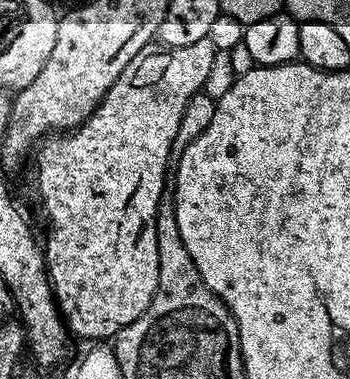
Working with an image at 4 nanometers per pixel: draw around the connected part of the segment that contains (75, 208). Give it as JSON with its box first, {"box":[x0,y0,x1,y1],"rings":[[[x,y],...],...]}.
{"box":[33,36,216,342],"rings":[[[210,36],[201,38],[201,42],[193,42],[189,46],[173,46],[168,48],[166,44],[160,44],[158,42],[152,42],[145,45],[145,47],[138,52],[136,56],[131,59],[129,66],[125,66],[125,70],[121,70],[121,78],[117,78],[117,82],[113,82],[113,86],[109,86],[107,93],[103,95],[103,100],[93,110],[91,117],[78,128],[68,131],[66,134],[51,134],[46,137],[34,149],[33,160],[35,156],[35,184],[39,187],[39,200],[43,203],[43,212],[47,215],[47,244],[45,240],[45,255],[47,257],[47,272],[51,276],[51,287],[55,289],[55,298],[59,301],[59,310],[63,313],[67,327],[72,333],[75,332],[79,336],[84,336],[85,339],[91,340],[87,342],[107,342],[114,338],[121,329],[125,326],[129,326],[129,322],[133,322],[137,318],[141,318],[141,314],[145,314],[145,310],[149,306],[149,302],[153,302],[153,294],[157,290],[157,270],[159,269],[159,255],[157,254],[157,238],[155,237],[155,215],[157,214],[157,206],[159,205],[159,199],[161,198],[161,190],[163,189],[163,183],[165,178],[169,175],[169,165],[173,160],[173,153],[171,147],[173,146],[173,138],[177,138],[177,126],[181,126],[181,114],[185,114],[185,106],[189,103],[189,98],[193,98],[193,94],[204,91],[206,86],[206,78],[209,77],[209,70],[212,67],[213,58],[216,48],[211,41]]]}

